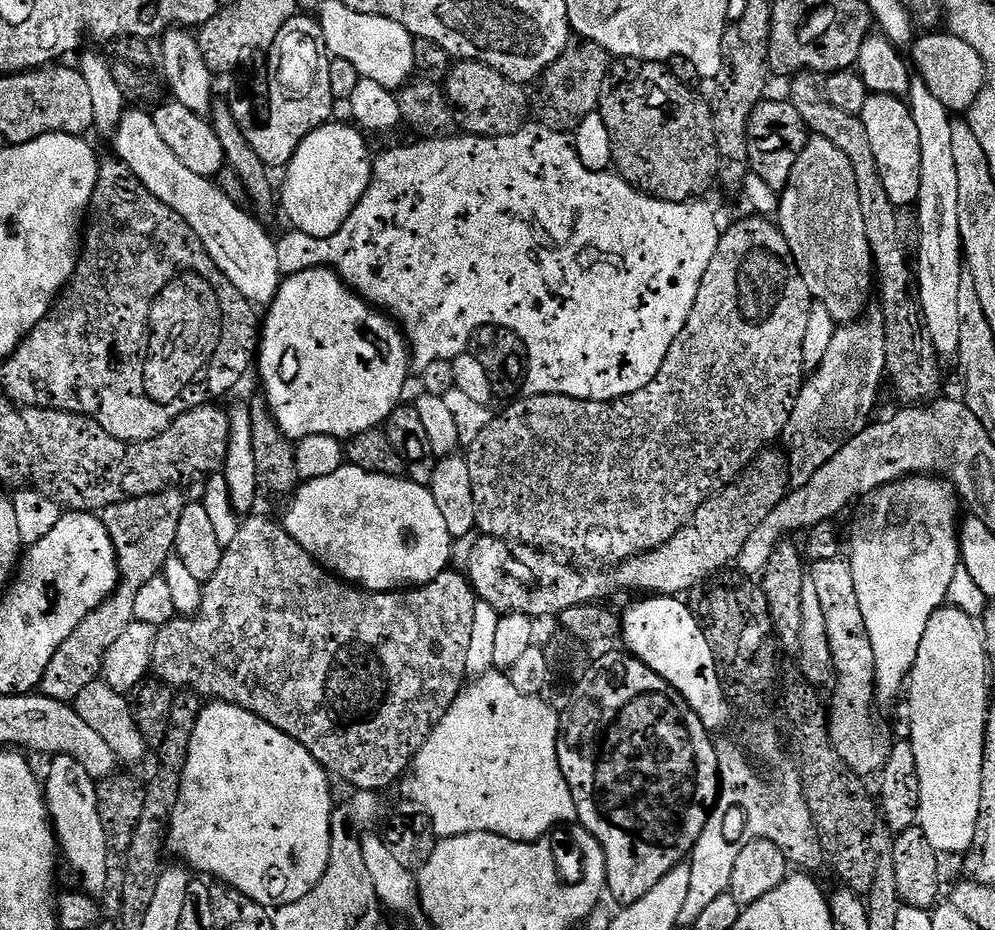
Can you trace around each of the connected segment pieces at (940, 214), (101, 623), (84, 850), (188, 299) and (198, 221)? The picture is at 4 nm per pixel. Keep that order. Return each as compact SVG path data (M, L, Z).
M916 78L911 81L906 103L915 124L918 125L918 139L922 145L922 178L920 179L920 257L914 260L914 275L916 283L920 285L920 301L922 302L922 314L924 325L930 334L932 344L936 347L937 357L950 358L956 356L958 350L958 286L962 286L962 274L964 267L964 247L960 241L958 230L958 170L954 166L954 149L952 143L952 121L946 106L930 94L930 90L924 81Z
M170 487L164 492L155 492L142 498L123 500L114 506L106 506L102 519L110 538L114 542L116 556L120 559L120 583L115 592L102 606L98 606L82 622L78 630L54 650L46 674L42 674L39 695L49 696L63 704L72 704L90 686L90 682L101 679L104 670L106 650L114 646L126 626L136 620L134 602L138 599L138 590L150 582L150 578L161 575L164 563L173 555L178 538L178 522L182 522L182 510L186 503L185 493L181 489Z
M69 756L51 757L48 781L43 781L44 799L48 802L48 819L56 834L59 851L72 863L74 871L80 875L83 891L93 898L108 888L108 856L110 849L106 842L106 830L102 830L102 818L98 818L97 781L86 774L86 769Z
M184 273L176 276L162 290L151 304L150 318L146 322L150 334L146 340L146 355L143 366L143 389L148 401L169 406L188 385L201 377L210 365L210 360L219 344L223 323L223 304L214 293L214 288L196 273Z
M125 111L111 140L113 146L116 147L115 159L121 160L140 179L142 186L146 186L146 190L150 190L150 194L154 194L154 198L158 198L166 206L170 206L170 210L174 210L174 214L178 214L187 222L190 230L194 230L194 234L198 234L202 246L206 246L210 258L216 263L220 273L226 278L230 278L230 282L234 282L234 286L238 286L238 294L242 294L253 306L271 304L280 289L282 273L278 270L276 240L260 225L263 223L251 211L245 210L239 204L231 201L215 179L202 174L194 174L194 170L189 170L182 163L182 158L178 158L178 154L174 154L174 150L170 150L170 146L166 146L162 134L158 134L158 126L154 126L152 117L147 111L145 113Z

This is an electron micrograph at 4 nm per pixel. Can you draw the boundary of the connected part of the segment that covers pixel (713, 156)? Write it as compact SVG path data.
M620 58L611 65L598 109L610 130L615 171L631 188L655 200L687 204L707 197L720 174L712 105L692 92L667 63Z

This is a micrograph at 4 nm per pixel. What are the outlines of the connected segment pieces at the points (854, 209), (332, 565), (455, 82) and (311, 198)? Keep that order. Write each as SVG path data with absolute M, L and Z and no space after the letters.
M809 135L802 154L794 162L794 170L790 170L788 185L780 192L778 227L794 254L802 282L806 282L813 301L826 306L837 325L861 319L868 295L874 292L872 251L866 238L866 222L862 222L858 182L850 158L834 142Z
M345 466L326 478L301 483L291 497L292 509L282 517L285 530L319 563L339 579L359 586L365 592L394 592L409 586L428 584L452 564L450 530L438 511L431 488L418 486L407 478L370 474L361 468Z
M476 60L453 63L442 87L457 129L469 136L509 136L523 128L529 119L530 96L524 93L527 91Z
M329 122L321 128L315 128L298 146L294 158L286 165L288 177L284 180L282 188L282 212L288 215L288 220L297 232L305 232L314 238L330 238L350 218L354 206L366 194L372 181L373 153L368 153L368 144L365 133L359 127L348 124Z

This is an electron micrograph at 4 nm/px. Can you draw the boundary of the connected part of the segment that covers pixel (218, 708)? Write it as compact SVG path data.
M213 700L205 703L198 714L198 726L194 726L194 738L190 740L190 750L186 754L186 766L182 774L182 786L178 794L178 802L172 811L172 820L168 824L167 847L176 856L181 856L183 863L193 873L213 876L213 881L228 884L234 890L246 894L263 908L275 910L290 902L298 902L305 894L310 894L318 882L322 882L322 874L326 874L326 866L330 862L330 836L332 834L332 788L328 785L329 773L313 756L294 738L290 738L282 730L270 726L262 718L241 708L239 704L228 704L224 700Z

